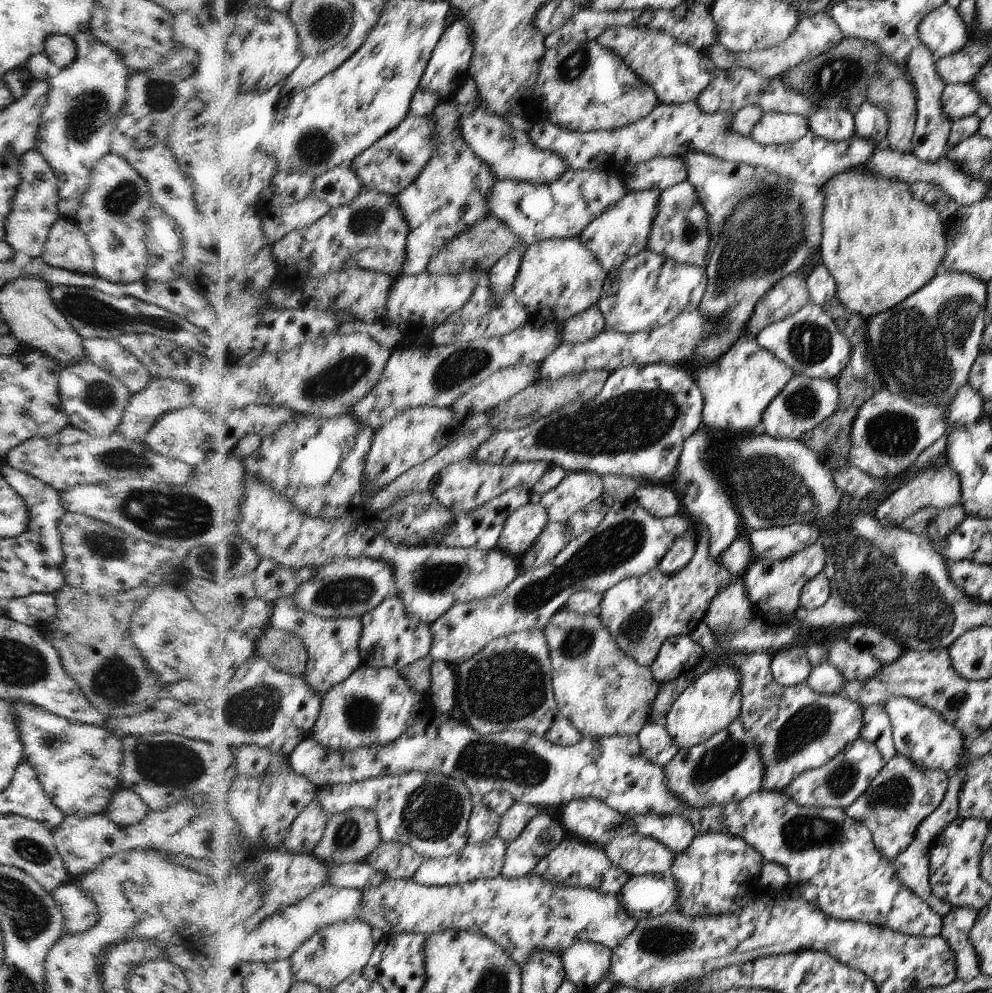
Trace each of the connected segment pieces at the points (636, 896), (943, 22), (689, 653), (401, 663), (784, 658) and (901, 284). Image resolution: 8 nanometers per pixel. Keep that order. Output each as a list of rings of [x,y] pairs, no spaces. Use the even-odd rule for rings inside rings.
[[[670,873],[633,876],[620,890],[618,897],[632,918],[642,920],[676,911],[679,885]]]
[[[948,3],[928,14],[927,20],[920,25],[920,35],[924,46],[931,50],[936,60],[960,52],[966,48],[966,42],[972,40],[958,8]]]
[[[690,635],[670,637],[659,650],[650,670],[655,679],[663,684],[679,676],[692,674],[706,655],[702,646],[694,642]]]
[[[399,594],[392,595],[376,610],[368,612],[363,619],[364,632],[361,640],[361,652],[364,665],[376,668],[406,668],[431,654],[434,644],[432,625],[408,614],[406,604]]]
[[[803,645],[781,648],[770,665],[775,681],[785,687],[802,685],[811,676],[812,669],[813,664]]]
[[[858,165],[832,176],[823,186],[822,236],[817,251],[822,256],[824,266],[828,266],[838,283],[835,296],[841,302],[840,306],[868,320],[894,309],[940,272],[948,252],[944,228],[938,212],[914,195],[911,184],[882,178],[880,174],[866,172],[862,165]]]

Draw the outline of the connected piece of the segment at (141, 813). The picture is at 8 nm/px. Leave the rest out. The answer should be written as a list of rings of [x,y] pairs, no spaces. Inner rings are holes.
[[[122,789],[112,796],[105,817],[118,826],[134,826],[140,824],[149,813],[147,804],[128,789]]]

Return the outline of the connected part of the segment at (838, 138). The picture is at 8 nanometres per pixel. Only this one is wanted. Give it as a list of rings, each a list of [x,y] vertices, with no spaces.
[[[823,109],[810,116],[811,131],[830,142],[844,142],[855,135],[854,116],[849,110]]]

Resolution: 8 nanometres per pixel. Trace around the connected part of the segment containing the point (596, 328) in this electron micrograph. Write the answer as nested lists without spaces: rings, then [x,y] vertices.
[[[596,302],[596,305],[590,306],[583,313],[560,322],[560,334],[563,334],[564,343],[580,344],[602,333],[605,330],[604,324],[604,315]]]

